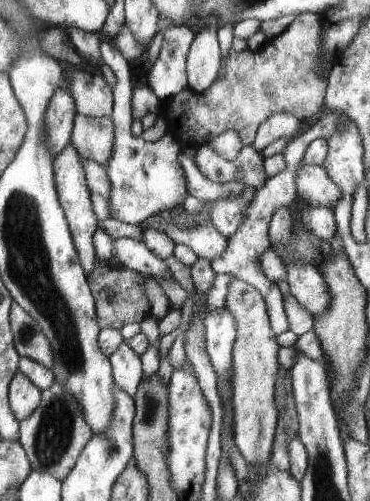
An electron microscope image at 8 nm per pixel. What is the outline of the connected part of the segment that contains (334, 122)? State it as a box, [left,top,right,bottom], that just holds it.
[210,110,344,335]

